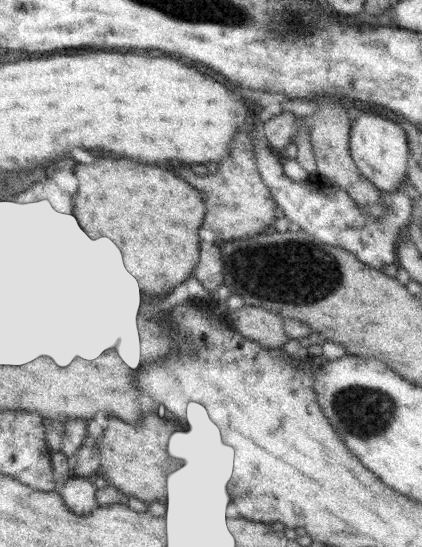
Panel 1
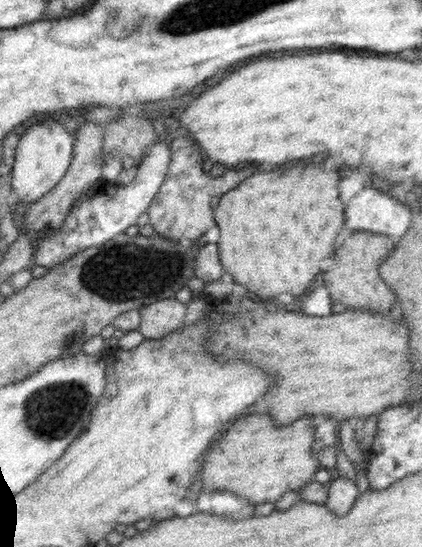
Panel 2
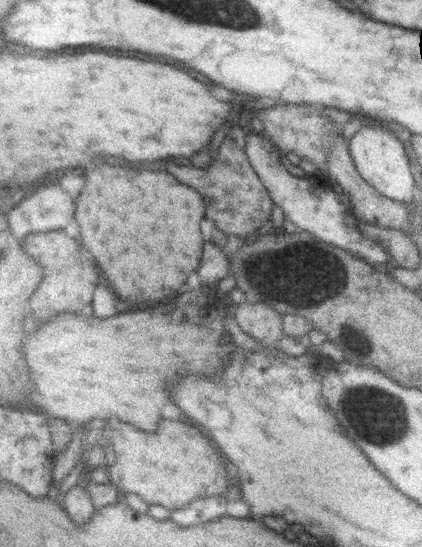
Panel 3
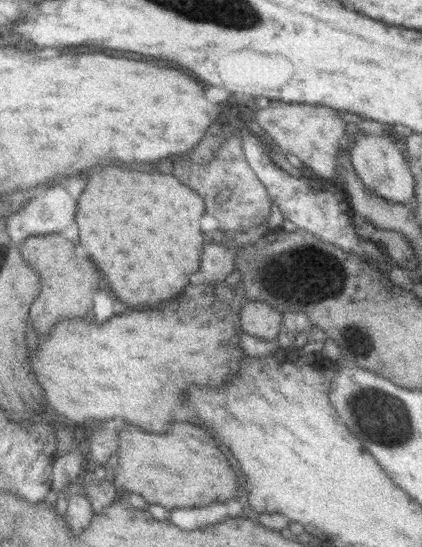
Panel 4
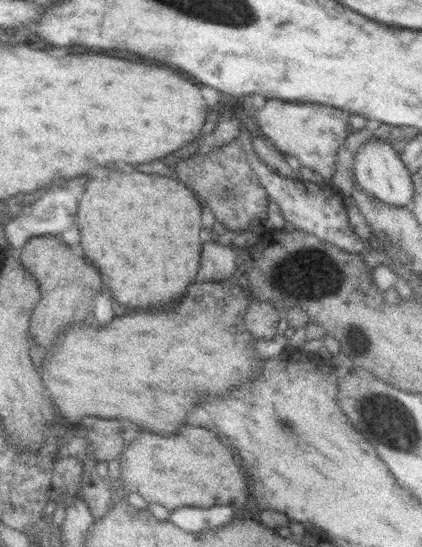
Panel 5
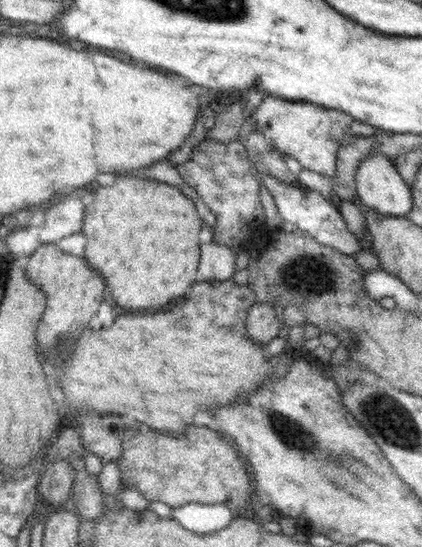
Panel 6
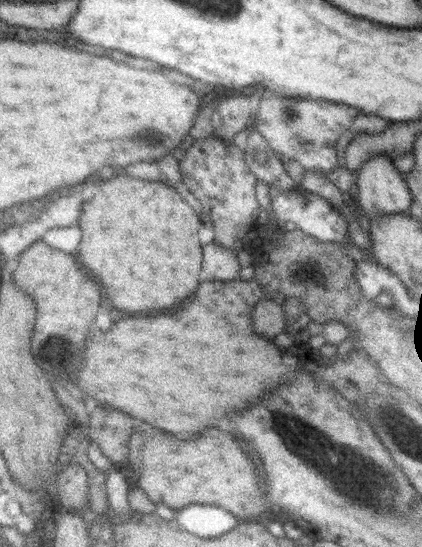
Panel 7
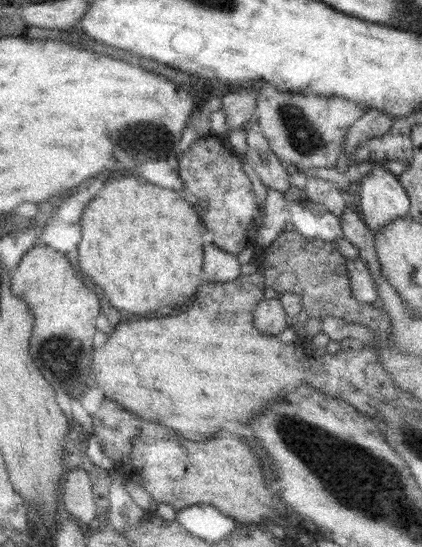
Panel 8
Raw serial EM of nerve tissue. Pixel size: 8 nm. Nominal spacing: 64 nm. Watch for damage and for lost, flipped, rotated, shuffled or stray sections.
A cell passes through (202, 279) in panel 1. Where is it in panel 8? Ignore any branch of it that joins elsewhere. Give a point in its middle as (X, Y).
(218, 266)

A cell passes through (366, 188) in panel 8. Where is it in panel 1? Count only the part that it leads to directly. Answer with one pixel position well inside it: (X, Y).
(378, 147)

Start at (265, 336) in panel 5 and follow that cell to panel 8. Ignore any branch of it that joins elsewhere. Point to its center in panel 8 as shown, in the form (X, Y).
(269, 318)

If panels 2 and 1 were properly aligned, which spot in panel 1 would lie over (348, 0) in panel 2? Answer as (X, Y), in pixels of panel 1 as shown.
(78, 0)

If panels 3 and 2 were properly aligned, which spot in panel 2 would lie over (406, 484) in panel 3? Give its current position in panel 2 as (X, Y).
(14, 483)

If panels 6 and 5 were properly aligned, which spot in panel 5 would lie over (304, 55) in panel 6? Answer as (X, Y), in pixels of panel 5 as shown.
(305, 54)

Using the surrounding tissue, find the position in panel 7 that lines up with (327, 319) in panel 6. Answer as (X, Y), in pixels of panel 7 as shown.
(329, 316)

